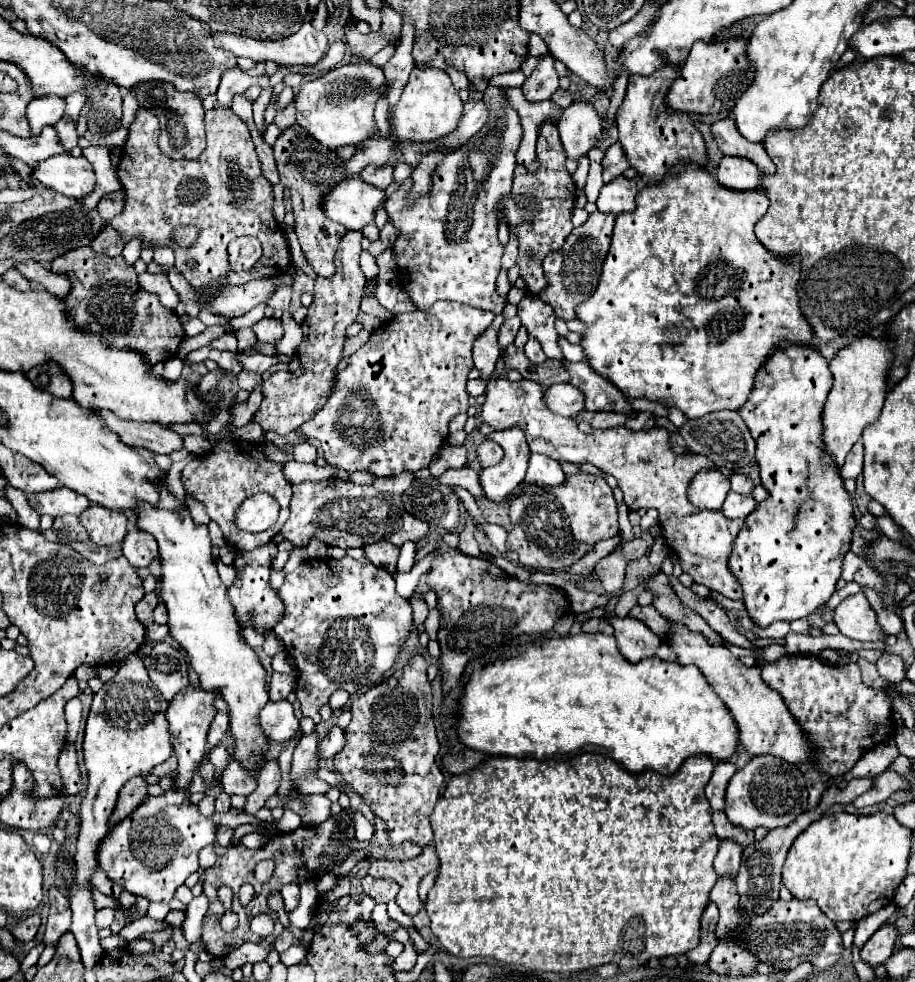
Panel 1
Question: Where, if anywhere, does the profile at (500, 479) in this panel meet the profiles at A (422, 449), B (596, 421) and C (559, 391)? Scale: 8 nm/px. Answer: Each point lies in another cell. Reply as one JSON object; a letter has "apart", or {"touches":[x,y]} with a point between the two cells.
{"A":"apart","B":"apart","C":"apart"}

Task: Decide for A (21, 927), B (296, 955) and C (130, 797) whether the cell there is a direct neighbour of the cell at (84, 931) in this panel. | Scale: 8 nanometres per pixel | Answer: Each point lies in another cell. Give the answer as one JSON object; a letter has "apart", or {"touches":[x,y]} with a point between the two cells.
{"A":"apart","B":"apart","C":{"touches":[117,798]}}

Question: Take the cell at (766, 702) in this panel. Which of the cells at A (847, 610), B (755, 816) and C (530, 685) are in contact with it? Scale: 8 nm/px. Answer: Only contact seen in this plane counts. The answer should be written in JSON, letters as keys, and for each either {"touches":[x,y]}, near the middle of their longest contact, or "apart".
{"A":"apart","B":{"touches":[778,756]},"C":{"touches":[716,694]}}

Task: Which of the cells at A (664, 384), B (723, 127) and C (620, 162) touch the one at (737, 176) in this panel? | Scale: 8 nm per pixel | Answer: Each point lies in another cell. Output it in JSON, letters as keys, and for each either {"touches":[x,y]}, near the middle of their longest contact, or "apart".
{"A":{"touches":[728,187]},"B":{"touches":[748,160]},"C":"apart"}

